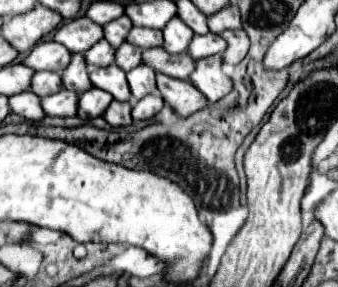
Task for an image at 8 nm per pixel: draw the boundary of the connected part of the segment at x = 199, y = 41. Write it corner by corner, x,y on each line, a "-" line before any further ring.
194,34
190,46
188,46
188,54
194,60
200,60
204,56
212,56
212,54
222,54
226,50
226,42
218,36
218,34

